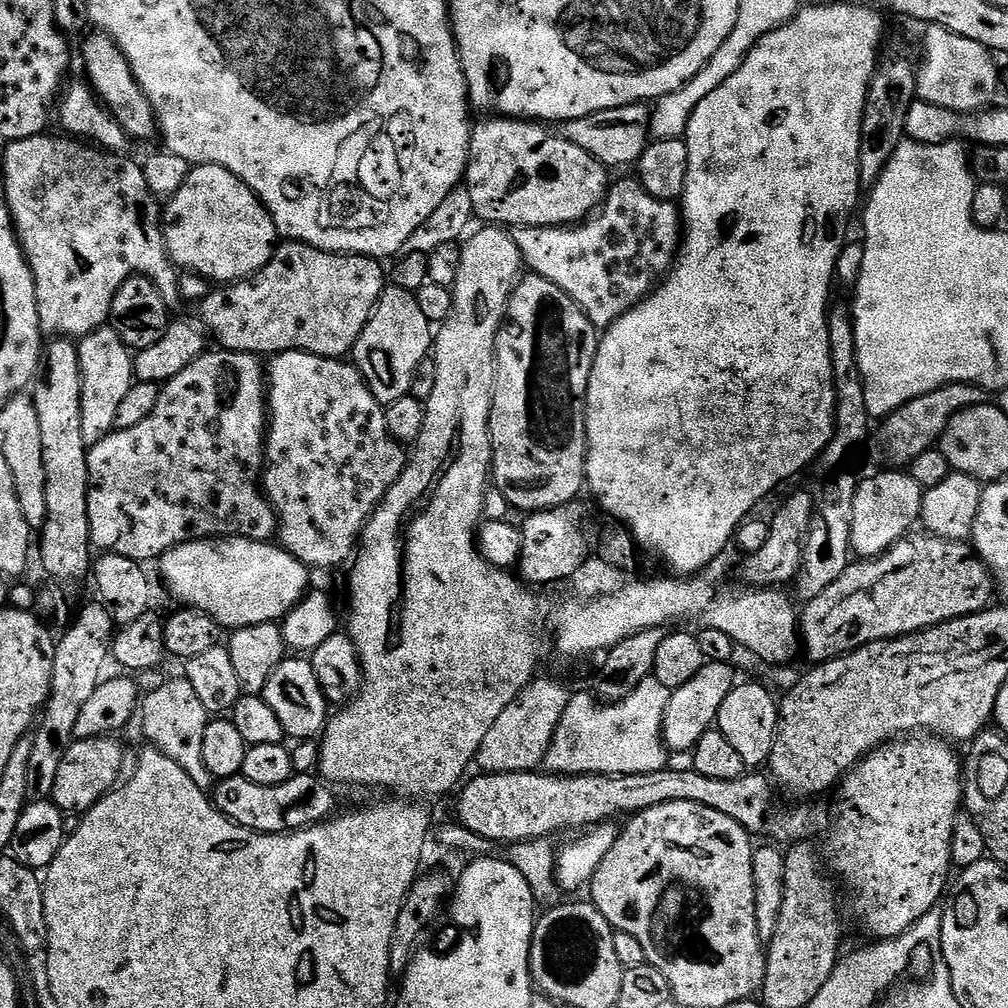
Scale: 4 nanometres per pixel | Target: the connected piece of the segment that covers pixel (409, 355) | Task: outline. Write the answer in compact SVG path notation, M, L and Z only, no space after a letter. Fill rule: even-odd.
M388 286L380 295L376 309L372 311L372 317L366 322L358 342L352 347L350 356L362 374L362 378L370 386L374 398L378 398L378 402L386 406L390 402L398 402L398 398L411 393L418 366L422 366L422 362L429 359L433 348L434 326L428 321L426 314L422 314L415 292L407 292L401 288Z

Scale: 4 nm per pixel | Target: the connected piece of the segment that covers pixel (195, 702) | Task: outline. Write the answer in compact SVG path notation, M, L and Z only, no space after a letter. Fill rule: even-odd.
M183 678L168 680L160 684L148 697L143 697L138 708L138 724L144 727L144 736L151 747L156 748L166 758L172 758L190 774L190 778L205 790L211 789L214 784L214 777L210 770L206 770L206 762L202 762L202 737L206 734L210 714L198 694L190 687L190 682Z

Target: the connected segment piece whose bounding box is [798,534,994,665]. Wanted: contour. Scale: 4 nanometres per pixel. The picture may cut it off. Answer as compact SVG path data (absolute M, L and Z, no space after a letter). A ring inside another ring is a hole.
M909 534L905 536L903 540L899 540L893 548L886 550L880 556L860 558L849 563L846 571L837 580L830 582L830 586L826 586L826 590L822 590L822 594L818 594L803 605L804 608L802 608L798 616L798 636L801 641L804 639L804 652L812 659L811 663L813 665L824 664L827 660L832 660L836 656L844 656L847 652L852 652L856 648L873 644L879 640L894 640L898 636L911 636L913 632L922 632L926 628L932 628L936 624L944 623L945 620L957 620L960 616L970 616L974 612L982 612L989 607L991 600L988 599L993 599L994 596L992 576L988 573L988 567L976 555L976 550L971 543L963 540L943 540L941 536L931 534L916 535Z

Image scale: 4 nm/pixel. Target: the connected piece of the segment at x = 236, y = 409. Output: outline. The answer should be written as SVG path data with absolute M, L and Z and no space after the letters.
M227 350L205 351L204 355L198 357L194 362L190 362L190 366L186 366L186 370L182 370L182 374L178 374L173 380L168 381L160 389L160 397L158 398L158 406L154 406L150 418L146 418L146 422L138 422L138 426L130 426L130 430L114 430L106 438L102 438L102 442L98 442L88 450L88 517L90 518L90 534L92 535L93 545L101 553L113 552L114 554L122 554L131 560L141 562L155 561L164 553L176 548L180 544L189 544L192 540L211 540L213 538L223 538L225 536L241 536L242 538L250 538L251 540L271 541L278 532L278 521L276 519L276 511L272 505L268 503L268 497L262 491L261 476L264 466L264 442L266 439L266 368L262 363L261 357L250 352L229 352Z

